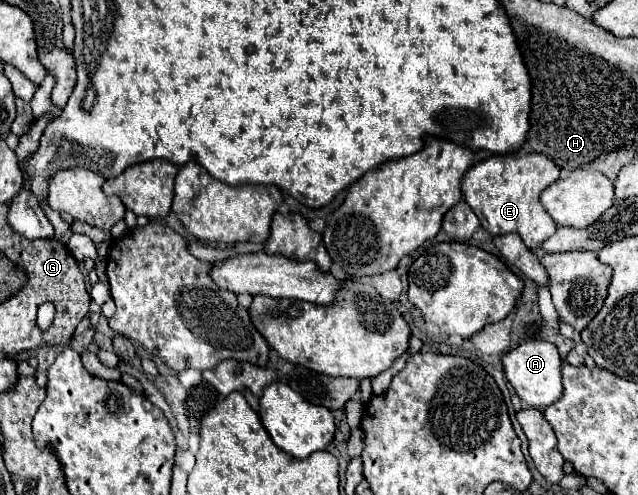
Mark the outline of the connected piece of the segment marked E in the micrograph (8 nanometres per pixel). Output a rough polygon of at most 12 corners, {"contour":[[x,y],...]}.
{"contour":[[527,148],[463,176],[465,202],[491,236],[535,250],[557,224],[539,194],[559,178]]}

